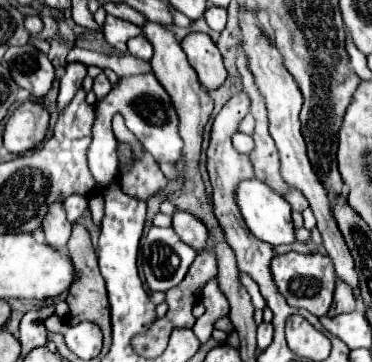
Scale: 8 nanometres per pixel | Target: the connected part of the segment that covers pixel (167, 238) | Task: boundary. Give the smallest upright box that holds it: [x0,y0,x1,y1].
[140,226,196,292]

